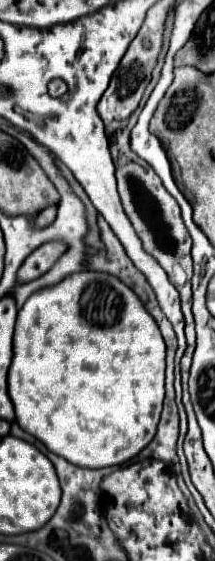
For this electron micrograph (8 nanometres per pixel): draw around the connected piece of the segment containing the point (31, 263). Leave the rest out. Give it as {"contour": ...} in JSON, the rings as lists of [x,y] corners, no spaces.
{"contour":[[[48,241],[46,245],[40,245],[20,267],[18,271],[18,281],[26,283],[32,279],[38,279],[40,275],[44,275],[54,261],[58,259],[58,255],[62,255],[66,251],[66,247],[62,245],[62,241]]]}

